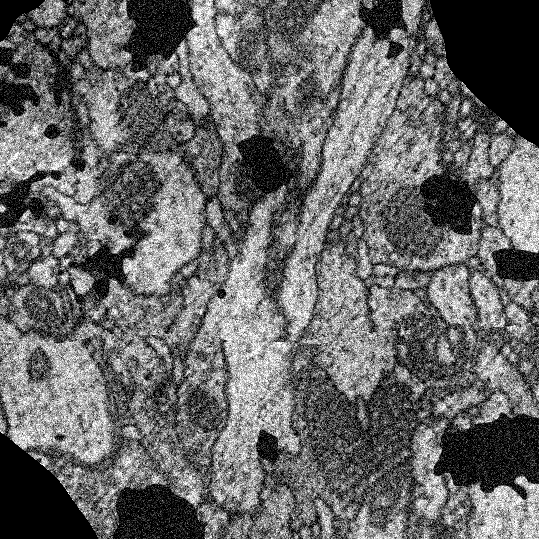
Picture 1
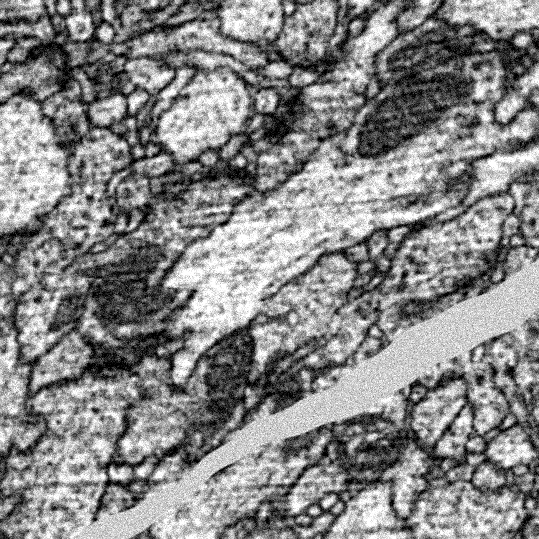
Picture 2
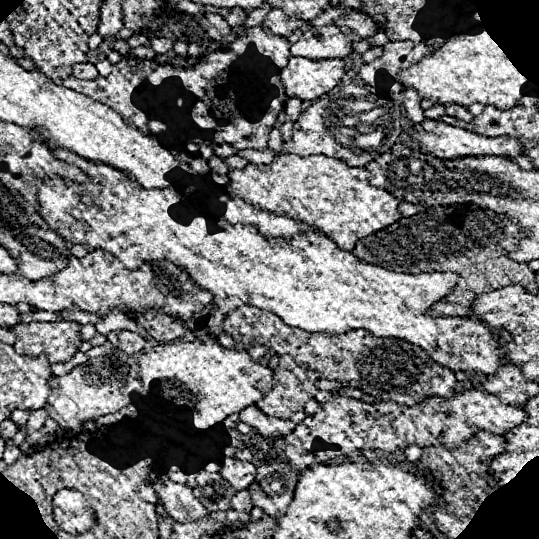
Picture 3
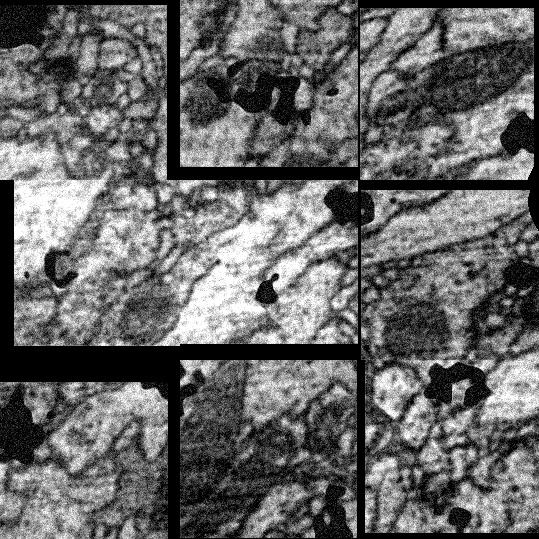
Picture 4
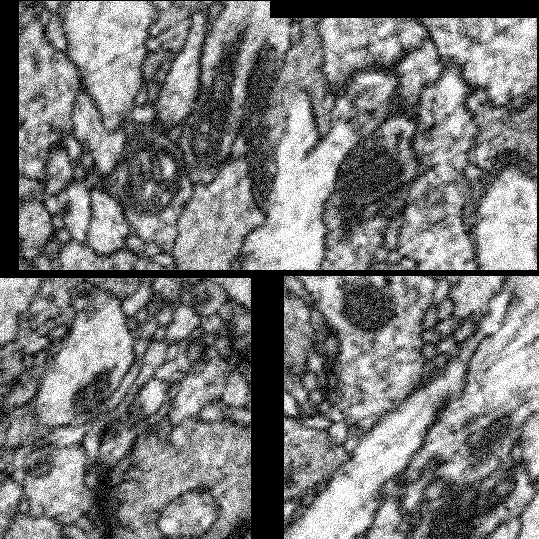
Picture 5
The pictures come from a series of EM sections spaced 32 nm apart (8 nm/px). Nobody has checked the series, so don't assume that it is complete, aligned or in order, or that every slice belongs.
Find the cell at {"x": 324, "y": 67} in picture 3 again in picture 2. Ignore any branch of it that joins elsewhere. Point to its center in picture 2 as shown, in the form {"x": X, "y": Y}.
{"x": 433, "y": 414}

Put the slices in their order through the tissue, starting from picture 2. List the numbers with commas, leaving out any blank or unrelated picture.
2, 5, 3, 4, 1

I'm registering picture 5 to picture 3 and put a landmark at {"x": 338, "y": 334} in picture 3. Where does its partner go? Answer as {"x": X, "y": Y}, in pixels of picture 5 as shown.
{"x": 329, "y": 231}

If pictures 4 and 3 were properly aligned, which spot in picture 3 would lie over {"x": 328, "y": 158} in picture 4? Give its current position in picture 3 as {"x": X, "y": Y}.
{"x": 146, "y": 262}

